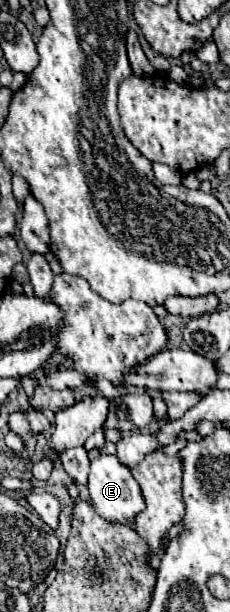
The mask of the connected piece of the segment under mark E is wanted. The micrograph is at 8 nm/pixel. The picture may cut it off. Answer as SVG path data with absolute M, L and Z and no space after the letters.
M99 455L97 459L91 461L91 473L89 473L87 487L89 487L91 503L95 511L109 521L117 521L117 523L131 521L139 511L145 509L145 501L143 501L137 481L133 479L129 467L125 467L115 455Z

